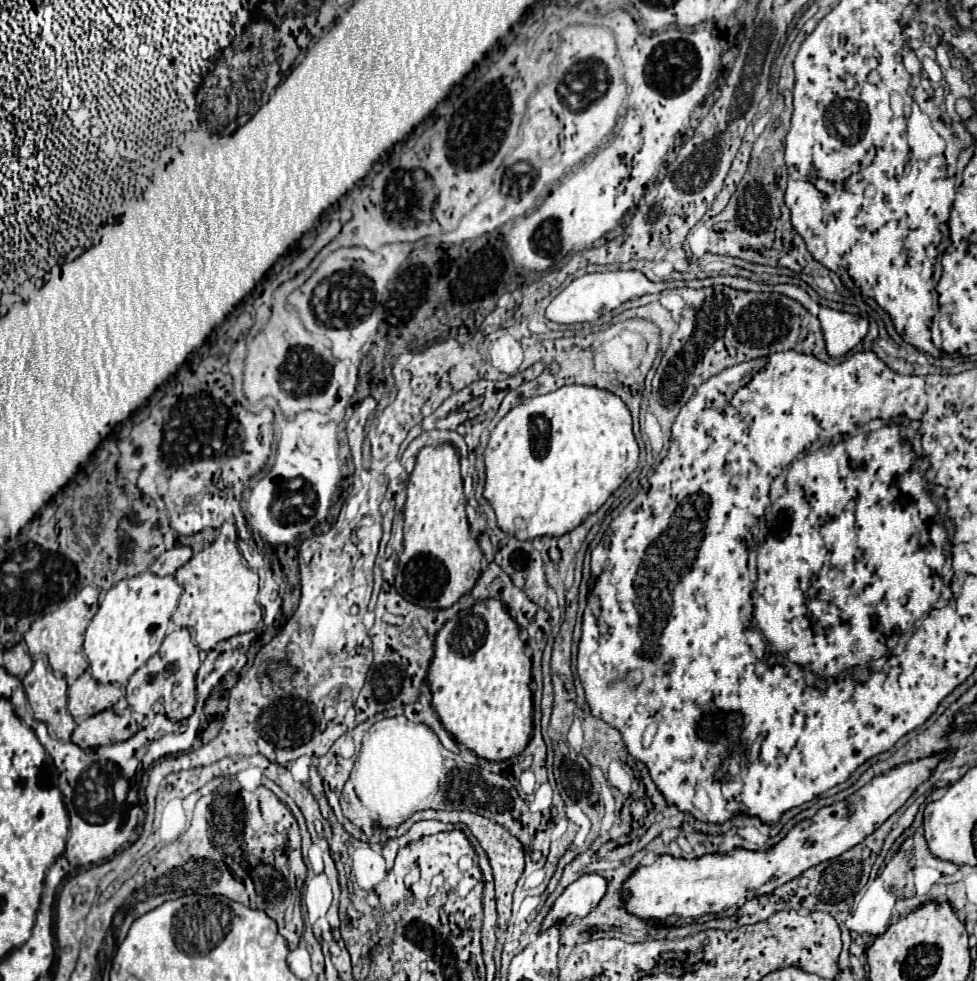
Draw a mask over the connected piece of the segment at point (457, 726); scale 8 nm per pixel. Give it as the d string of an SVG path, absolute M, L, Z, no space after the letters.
M487 598L469 608L459 610L435 636L435 654L427 670L427 684L431 688L431 706L439 714L443 728L455 736L465 748L485 760L509 760L521 754L533 730L533 702L531 702L531 658L525 642L519 638L517 622L507 614L503 604Z

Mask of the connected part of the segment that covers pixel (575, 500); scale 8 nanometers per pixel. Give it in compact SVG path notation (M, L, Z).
M561 386L555 392L543 394L543 396L535 396L529 398L525 404L515 406L491 432L489 444L485 448L483 460L485 460L485 474L487 474L487 482L485 482L485 498L489 500L489 504L493 506L495 514L497 514L497 526L515 536L515 538L523 538L523 540L533 540L537 536L563 536L567 532L571 532L573 528L577 528L587 516L591 516L593 512L597 512L607 498L633 474L633 470L637 468L637 458L639 458L639 446L635 440L635 434L631 430L631 414L629 408L625 406L625 402L621 398L617 398L615 394L607 392L607 390L599 390L593 386Z

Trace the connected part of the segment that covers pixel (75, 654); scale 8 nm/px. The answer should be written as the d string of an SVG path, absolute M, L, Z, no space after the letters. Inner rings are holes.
M85 586L65 606L61 606L55 612L39 618L37 622L33 622L31 628L29 628L29 632L23 636L29 652L33 656L45 654L47 660L49 660L49 664L51 664L51 668L55 672L59 672L61 676L65 676L69 684L73 680L77 680L87 670L87 658L83 656L83 634L85 634L87 624L91 622L91 618L97 612L97 602L99 602L99 588Z

